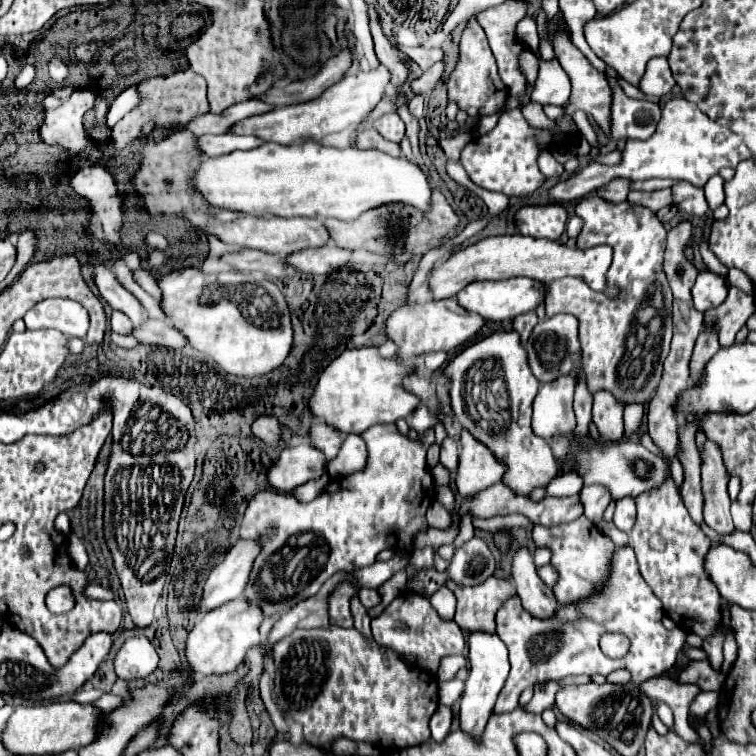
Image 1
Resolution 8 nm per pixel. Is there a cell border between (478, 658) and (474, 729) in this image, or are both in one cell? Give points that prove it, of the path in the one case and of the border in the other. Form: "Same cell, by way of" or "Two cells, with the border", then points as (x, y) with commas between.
Same cell, by way of (480, 726)

